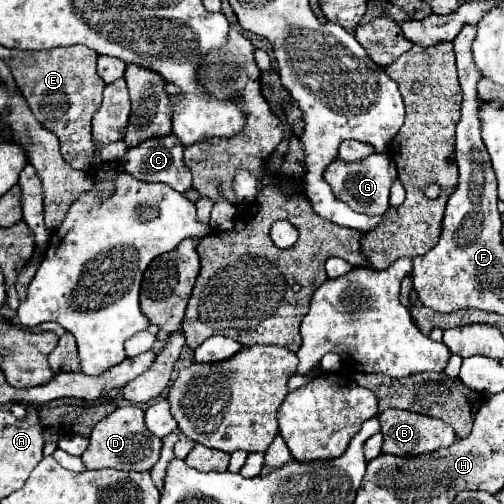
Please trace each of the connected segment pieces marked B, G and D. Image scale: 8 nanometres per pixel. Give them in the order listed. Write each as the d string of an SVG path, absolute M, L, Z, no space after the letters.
M386 409L378 415L378 421L380 421L380 433L384 435L382 453L390 453L398 457L422 455L422 453L432 453L440 447L448 447L456 441L456 433L448 423L420 415L420 413L402 411L402 409Z
M370 155L356 163L330 163L324 171L326 183L332 187L332 193L350 205L354 211L366 213L366 215L380 215L388 209L388 195L390 195L390 183L398 179L396 163L388 155Z
M136 405L118 407L114 413L106 415L90 435L90 445L82 453L82 463L86 469L126 469L126 471L150 471L160 457L162 441L148 431L144 425L144 411Z

